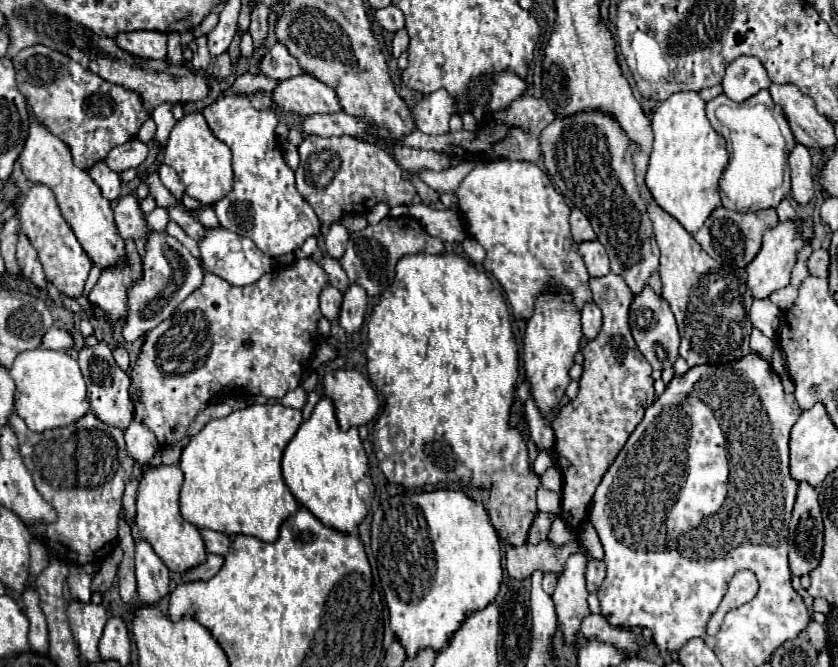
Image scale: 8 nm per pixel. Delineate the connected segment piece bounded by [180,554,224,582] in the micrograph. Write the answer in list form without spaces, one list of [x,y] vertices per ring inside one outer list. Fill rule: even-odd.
[[[208,554],[206,562],[200,566],[194,566],[192,570],[186,570],[184,574],[180,574],[180,582],[194,582],[194,580],[208,580],[212,576],[218,574],[218,570],[222,568],[224,558],[216,556],[216,554]]]

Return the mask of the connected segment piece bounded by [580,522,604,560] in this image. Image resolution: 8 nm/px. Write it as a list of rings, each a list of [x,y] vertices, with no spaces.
[[[586,522],[586,524],[580,528],[580,542],[586,546],[586,550],[592,554],[592,558],[600,560],[600,558],[604,556],[600,538],[598,538],[598,534],[596,534],[596,530],[592,528],[590,522]]]

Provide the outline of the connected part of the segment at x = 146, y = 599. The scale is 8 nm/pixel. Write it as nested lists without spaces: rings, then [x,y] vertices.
[[[144,540],[136,544],[136,594],[142,604],[156,606],[170,592],[170,570]]]

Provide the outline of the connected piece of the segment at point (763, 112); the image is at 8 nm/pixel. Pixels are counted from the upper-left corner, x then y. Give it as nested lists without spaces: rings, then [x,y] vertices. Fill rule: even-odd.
[[[760,90],[756,96],[748,100],[748,104],[728,104],[730,100],[720,94],[712,98],[706,104],[706,114],[714,128],[720,132],[720,122],[726,126],[724,138],[728,142],[728,166],[720,178],[720,192],[722,192],[722,204],[738,210],[738,212],[748,212],[748,210],[764,210],[764,208],[776,208],[782,198],[790,192],[788,182],[784,182],[784,166],[786,166],[786,150],[784,150],[784,138],[780,134],[780,128],[774,120],[774,116],[782,116],[770,94],[766,90]],[[756,104],[756,106],[750,106]],[[770,110],[772,114],[770,114]]]

